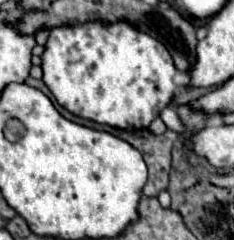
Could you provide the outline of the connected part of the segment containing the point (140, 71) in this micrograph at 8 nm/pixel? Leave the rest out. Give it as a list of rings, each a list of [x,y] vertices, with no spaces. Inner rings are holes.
[[[92,20],[78,26],[52,28],[42,52],[42,82],[68,112],[122,130],[142,130],[152,124],[158,114],[170,106],[174,98],[176,66],[166,46],[146,32],[140,32],[130,22]]]

